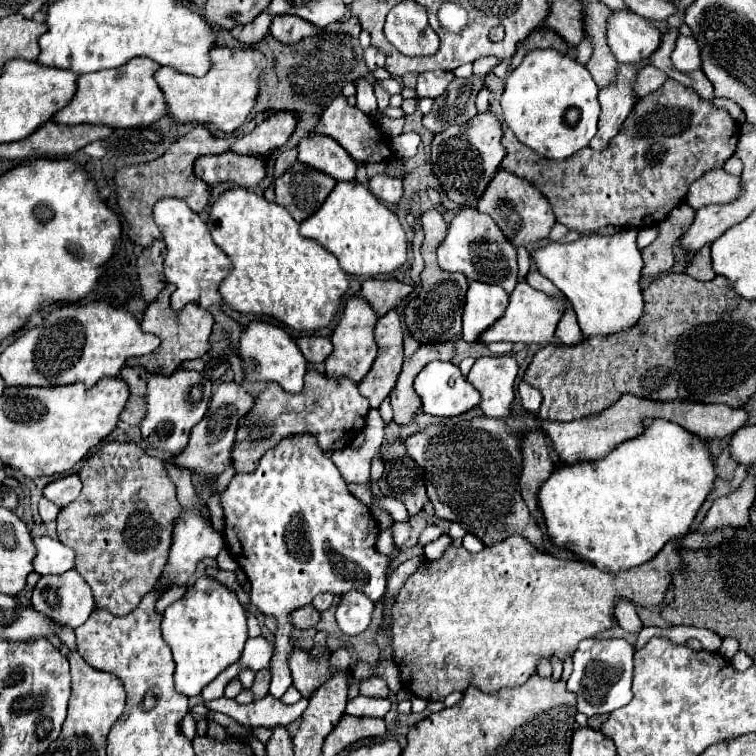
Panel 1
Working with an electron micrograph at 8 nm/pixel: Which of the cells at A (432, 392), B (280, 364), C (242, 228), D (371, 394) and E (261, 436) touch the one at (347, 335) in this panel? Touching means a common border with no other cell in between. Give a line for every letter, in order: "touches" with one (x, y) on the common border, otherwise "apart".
A: apart
B: apart
C: touches (341, 309)
D: touches (377, 351)
E: touches (341, 378)

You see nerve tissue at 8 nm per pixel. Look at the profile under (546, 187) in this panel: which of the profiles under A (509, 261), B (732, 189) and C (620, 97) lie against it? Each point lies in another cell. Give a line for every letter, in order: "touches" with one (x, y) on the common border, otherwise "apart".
A: apart
B: touches (699, 179)
C: touches (616, 134)

